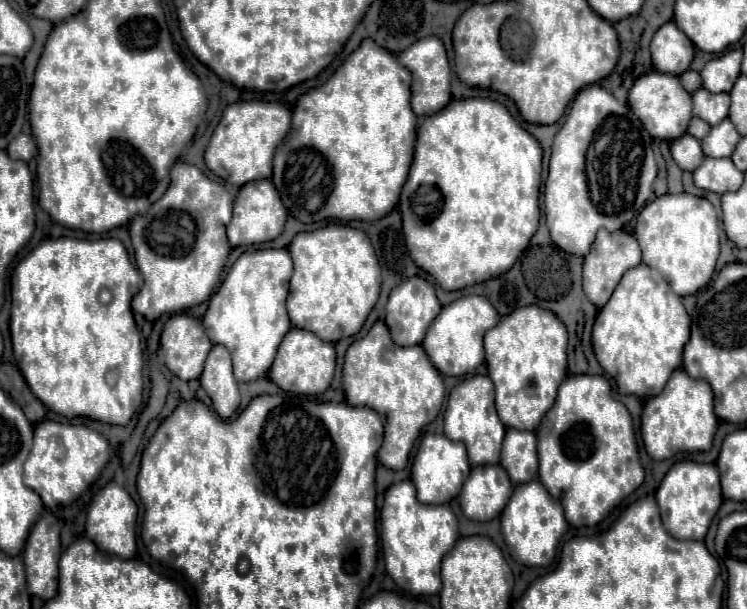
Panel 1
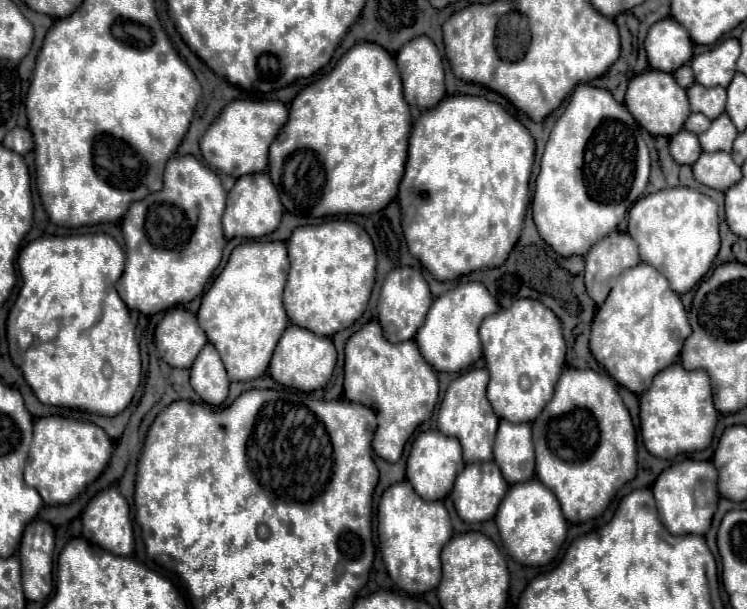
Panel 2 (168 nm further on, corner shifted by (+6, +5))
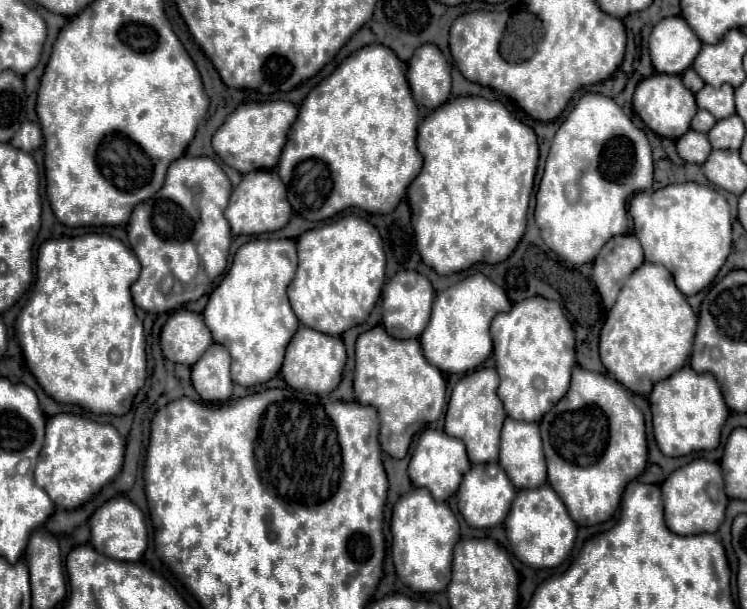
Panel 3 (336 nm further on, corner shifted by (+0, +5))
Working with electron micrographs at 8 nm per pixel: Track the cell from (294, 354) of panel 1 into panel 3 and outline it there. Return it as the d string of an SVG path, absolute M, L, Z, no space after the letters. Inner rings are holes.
M299 327L299 331L295 333L293 341L287 347L281 373L283 379L297 391L313 391L313 395L329 395L341 381L345 361L347 353L341 337L325 335L309 327Z

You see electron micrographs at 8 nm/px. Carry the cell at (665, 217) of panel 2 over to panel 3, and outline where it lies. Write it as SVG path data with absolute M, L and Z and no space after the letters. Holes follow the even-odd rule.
M677 183L653 193L637 193L629 201L635 237L641 241L645 261L671 269L683 295L697 295L723 267L731 251L731 215L727 199L715 189L699 183Z

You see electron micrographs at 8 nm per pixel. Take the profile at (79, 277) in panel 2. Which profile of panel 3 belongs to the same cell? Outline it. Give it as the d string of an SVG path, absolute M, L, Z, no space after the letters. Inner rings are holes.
M89 233L78 237L49 239L39 247L35 287L43 289L33 293L33 299L19 313L15 327L31 373L57 403L81 405L97 415L129 413L137 391L147 379L143 323L137 319L129 291L139 271L141 265L133 251L125 251L121 241L109 235Z

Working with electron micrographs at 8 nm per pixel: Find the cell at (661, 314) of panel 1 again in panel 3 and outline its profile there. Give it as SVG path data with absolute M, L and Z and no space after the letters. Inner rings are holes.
M643 263L633 275L625 281L625 287L621 289L617 303L607 315L607 321L601 329L601 339L599 339L599 353L605 369L609 371L611 377L617 379L625 389L637 393L637 395L649 395L655 383L661 379L667 379L673 375L677 369L681 369L689 355L691 355L691 345L697 329L697 315L687 303L687 297L675 287L673 275L655 263Z

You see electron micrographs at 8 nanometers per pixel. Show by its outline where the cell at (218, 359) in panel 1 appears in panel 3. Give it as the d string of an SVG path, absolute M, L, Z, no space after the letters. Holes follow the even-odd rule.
M213 343L193 365L191 381L203 401L227 401L231 397L231 357L225 347Z

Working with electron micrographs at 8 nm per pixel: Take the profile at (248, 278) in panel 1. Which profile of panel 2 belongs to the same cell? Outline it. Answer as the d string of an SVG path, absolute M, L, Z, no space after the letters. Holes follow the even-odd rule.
M283 241L241 243L233 249L225 269L203 295L197 321L219 351L231 381L257 379L267 371L275 343L289 325L281 303L287 271L289 259Z

